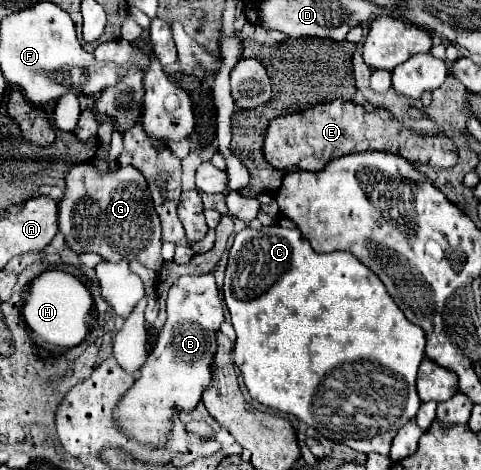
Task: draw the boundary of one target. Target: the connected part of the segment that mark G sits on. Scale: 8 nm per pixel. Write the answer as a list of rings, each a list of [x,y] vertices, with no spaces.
[[[93,162],[75,164],[65,176],[65,196],[59,202],[59,230],[67,244],[75,252],[95,252],[107,262],[133,262],[137,260],[149,270],[159,270],[163,266],[161,258],[161,222],[153,210],[153,200],[149,198],[149,186],[141,170],[135,166],[119,166],[115,170],[99,170]]]

